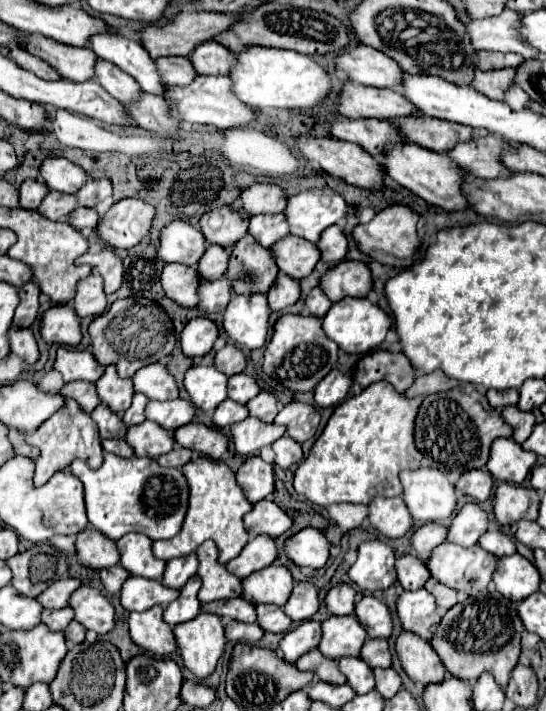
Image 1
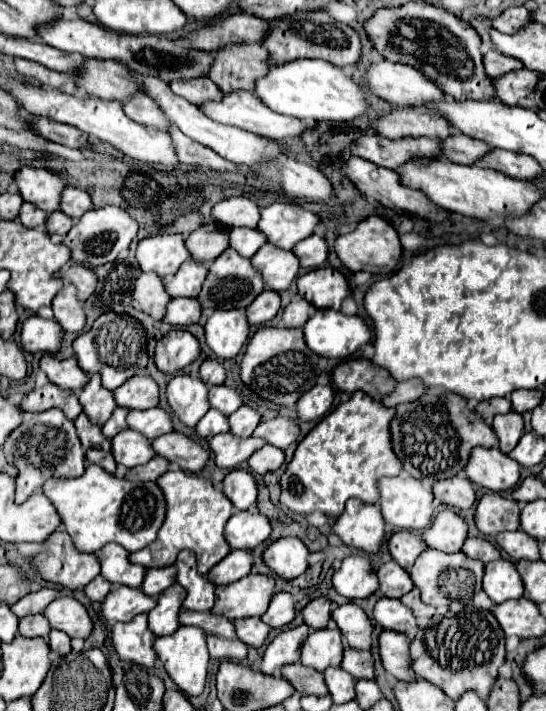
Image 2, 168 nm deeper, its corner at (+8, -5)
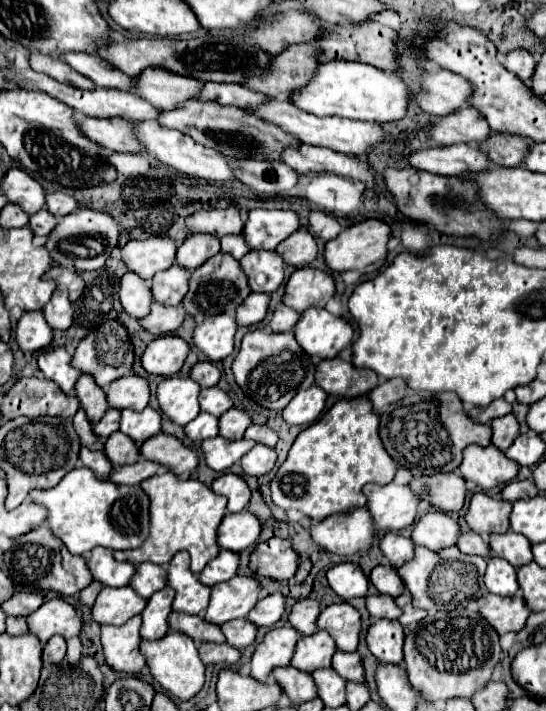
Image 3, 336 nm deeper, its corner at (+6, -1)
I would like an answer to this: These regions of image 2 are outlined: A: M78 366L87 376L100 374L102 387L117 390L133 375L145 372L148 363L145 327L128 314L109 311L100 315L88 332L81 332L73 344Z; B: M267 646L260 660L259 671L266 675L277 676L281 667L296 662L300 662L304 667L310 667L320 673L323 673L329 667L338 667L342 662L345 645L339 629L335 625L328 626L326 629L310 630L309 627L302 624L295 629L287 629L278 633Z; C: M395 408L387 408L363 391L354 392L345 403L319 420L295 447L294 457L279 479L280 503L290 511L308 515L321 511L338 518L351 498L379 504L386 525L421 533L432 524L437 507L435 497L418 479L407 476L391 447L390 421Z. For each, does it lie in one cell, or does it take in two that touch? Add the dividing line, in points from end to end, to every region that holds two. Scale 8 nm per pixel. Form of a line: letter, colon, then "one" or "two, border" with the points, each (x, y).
A: one
B: two, border (310, 630), (301, 644), (299, 661)
C: two, border (402, 474), (389, 477), (384, 476), (377, 481), (378, 502)

